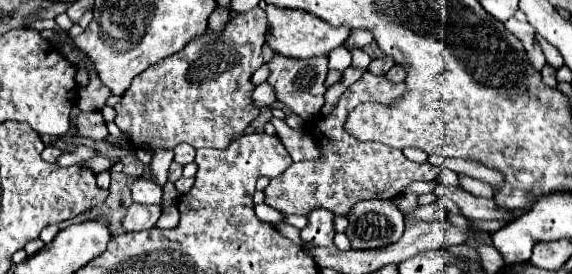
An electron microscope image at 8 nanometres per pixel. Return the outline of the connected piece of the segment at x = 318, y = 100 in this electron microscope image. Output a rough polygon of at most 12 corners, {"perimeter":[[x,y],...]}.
{"perimeter":[[273,55],[277,99],[313,121],[325,99],[327,57]]}

